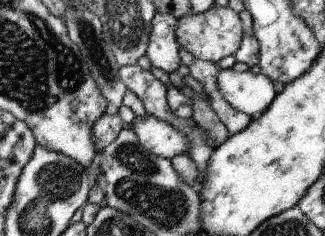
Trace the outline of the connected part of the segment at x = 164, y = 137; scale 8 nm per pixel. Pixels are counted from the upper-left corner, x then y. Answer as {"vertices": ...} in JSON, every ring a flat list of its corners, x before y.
{"vertices":[[147,114,134,118,131,129,134,130,140,145,160,159,171,160,181,153,187,153,187,137,156,116]]}

